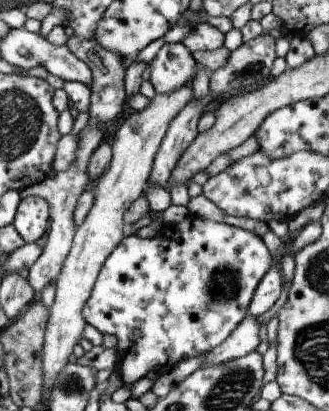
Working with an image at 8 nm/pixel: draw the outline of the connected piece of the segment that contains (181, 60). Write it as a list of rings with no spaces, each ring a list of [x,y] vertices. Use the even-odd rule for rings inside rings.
[[[164,43],[155,58],[149,62],[150,85],[155,94],[168,94],[191,82],[197,63],[191,53],[181,44]]]

